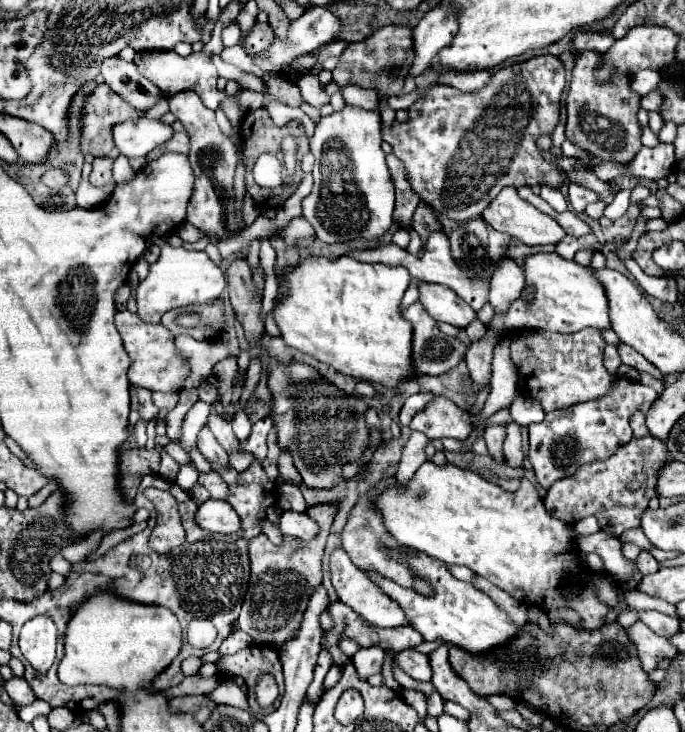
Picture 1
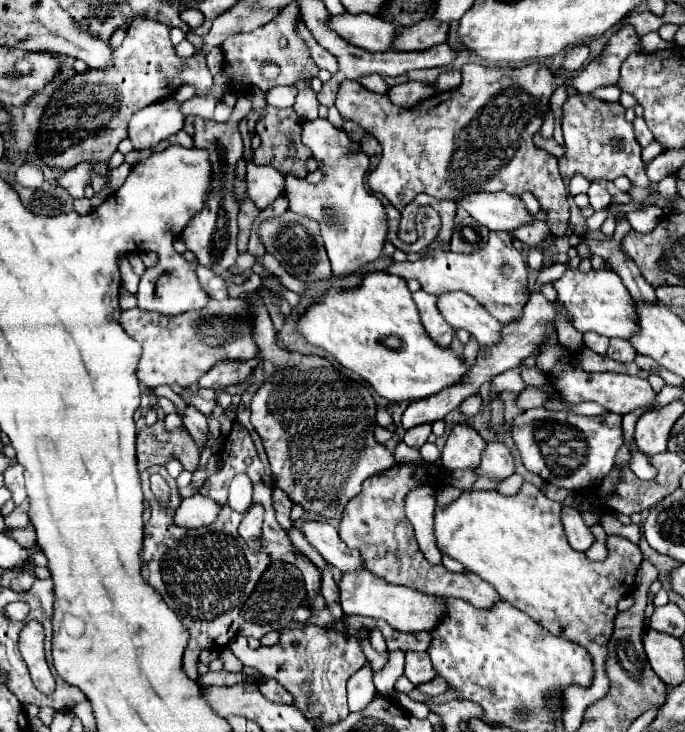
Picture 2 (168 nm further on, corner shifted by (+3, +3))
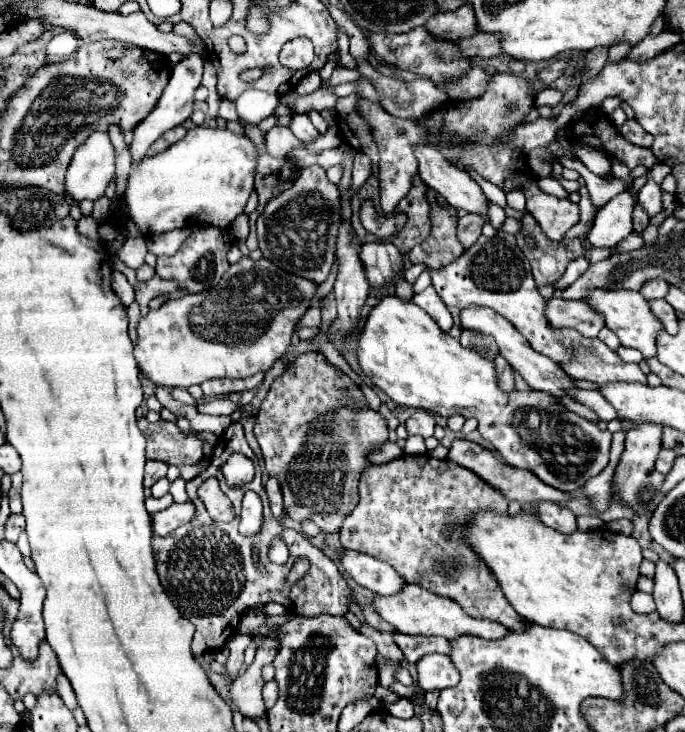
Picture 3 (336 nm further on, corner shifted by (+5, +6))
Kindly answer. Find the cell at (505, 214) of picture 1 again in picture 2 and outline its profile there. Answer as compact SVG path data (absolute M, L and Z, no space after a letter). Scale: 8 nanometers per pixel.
M471 193L459 199L459 205L489 231L513 231L531 223L533 215L527 213L519 197L501 193Z

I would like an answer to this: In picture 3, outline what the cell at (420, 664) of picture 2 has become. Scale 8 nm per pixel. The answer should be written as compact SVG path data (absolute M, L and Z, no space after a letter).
M441 654L423 656L421 660L417 660L415 670L417 670L417 682L425 692L443 690L459 682L459 672L451 664L449 656L441 656Z

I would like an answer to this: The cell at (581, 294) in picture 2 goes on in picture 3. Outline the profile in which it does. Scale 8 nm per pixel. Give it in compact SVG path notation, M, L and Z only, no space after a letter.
M593 288L593 292L589 292L589 296L585 296L585 300L593 306L595 312L599 312L605 318L605 326L619 336L621 346L629 346L629 348L641 350L641 354L645 358L655 356L655 338L657 338L657 334L659 334L659 330L663 326L653 316L653 312L649 310L647 300L641 296L641 292Z

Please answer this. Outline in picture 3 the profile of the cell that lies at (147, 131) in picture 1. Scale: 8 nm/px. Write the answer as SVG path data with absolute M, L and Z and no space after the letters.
M189 54L189 56L183 56L183 60L179 64L175 64L171 68L171 78L169 78L169 84L167 88L163 90L161 98L157 100L155 108L149 112L149 116L145 116L145 120L141 120L135 128L133 128L133 142L129 146L131 150L131 156L133 156L133 162L141 160L149 146L159 138L163 136L165 132L173 130L175 126L181 126L193 112L193 92L195 88L201 84L201 74L203 74L203 64L205 64L205 58L199 56L199 54Z

